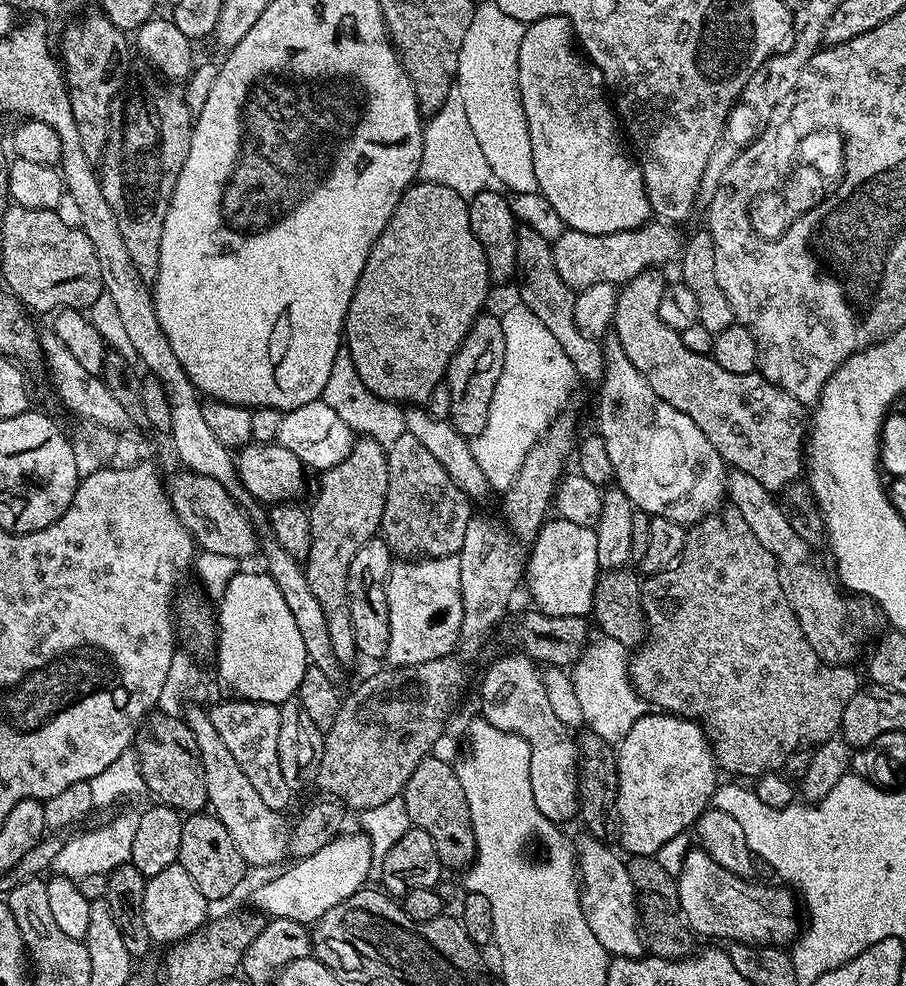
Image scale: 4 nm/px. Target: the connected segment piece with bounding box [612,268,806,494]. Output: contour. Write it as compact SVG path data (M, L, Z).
M647 268L646 270L642 270L642 274L634 274L634 278L627 280L619 289L614 318L612 319L612 328L614 329L614 335L620 339L622 346L626 350L626 358L630 358L630 362L634 362L634 366L642 374L642 378L646 378L646 382L650 382L654 394L658 394L658 398L670 402L670 406L674 406L674 410L682 410L682 414L694 418L698 430L702 430L702 434L706 434L706 438L710 438L710 442L714 442L714 450L718 450L718 454L724 459L725 465L731 466L737 472L750 474L750 478L756 478L762 486L768 488L769 492L773 494L779 493L787 484L793 484L795 480L801 479L802 473L806 468L805 405L799 404L794 398L790 398L790 394L786 394L786 390L782 390L776 384L771 384L767 378L760 375L759 371L751 372L750 374L730 374L730 370L722 370L722 366L718 366L718 362L714 362L711 355L703 356L702 354L694 354L690 351L682 343L680 333L670 326L664 325L662 318L659 317L659 303L662 301L662 294L666 285L666 279L664 279L662 273L663 271L660 268Z

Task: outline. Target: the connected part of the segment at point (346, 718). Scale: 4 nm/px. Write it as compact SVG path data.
M440 656L405 668L385 667L385 672L366 677L349 696L347 693L334 726L326 729L315 787L356 810L381 806L401 795L418 762L435 749L448 711L464 688L465 661L454 657Z

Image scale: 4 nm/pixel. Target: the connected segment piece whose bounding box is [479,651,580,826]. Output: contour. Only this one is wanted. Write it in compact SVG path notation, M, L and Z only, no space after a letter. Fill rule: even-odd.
M516 652L498 657L485 670L480 680L479 715L490 722L490 726L521 736L530 746L530 794L534 794L534 806L538 806L538 814L542 814L542 818L564 826L567 820L575 821L580 811L578 740L554 715L537 661Z

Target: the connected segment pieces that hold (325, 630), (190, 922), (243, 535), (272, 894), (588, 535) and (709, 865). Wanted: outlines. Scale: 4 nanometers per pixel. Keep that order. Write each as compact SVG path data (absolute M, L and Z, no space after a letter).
M271 538L265 540L265 544L264 541L262 544L262 556L264 552L265 558L268 559L266 572L277 583L283 597L286 598L287 605L290 606L291 613L294 614L295 623L305 642L309 661L316 664L318 670L322 670L322 674L326 674L326 678L339 681L342 665L330 646L330 629L326 626L326 614L322 614L322 602L318 602L318 598L314 598L314 590L310 590L310 582L306 578L301 561L297 557L291 556L282 546L278 546L276 540Z
M179 862L146 879L146 894L142 894L142 922L146 922L146 930L157 945L172 946L200 931L209 919L208 908L209 900L198 886L194 886L194 878L190 878L186 866Z
M180 470L172 481L167 481L166 487L174 514L178 514L182 526L203 551L210 554L226 554L238 562L243 561L243 556L252 556L255 552L257 555L257 529L249 513L240 509L243 508L241 501L233 498L222 486L222 482L214 482L214 478L206 478L197 472Z
M346 832L327 843L317 853L301 857L294 863L294 866L258 887L252 900L258 908L256 910L267 917L290 918L291 921L311 925L320 920L327 910L333 909L339 902L365 887L374 857L365 834Z
M548 518L540 525L540 531L537 532L526 556L526 588L528 584L528 592L536 603L533 605L539 611L548 616L587 617L591 613L596 581L602 572L598 562L597 541L595 527L578 526L578 522Z
M703 850L689 851L676 882L679 911L688 927L700 936L717 936L737 944L791 945L798 935L797 897L787 887L763 888L748 883L752 882L718 866Z

